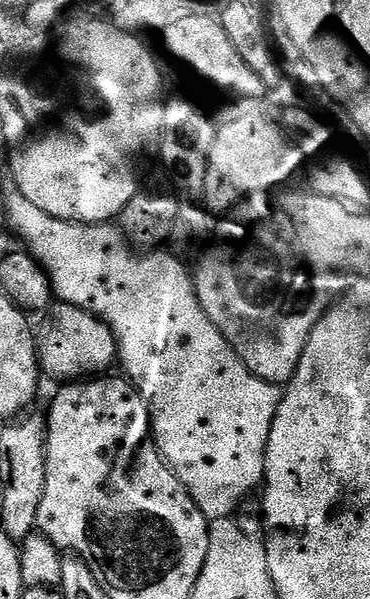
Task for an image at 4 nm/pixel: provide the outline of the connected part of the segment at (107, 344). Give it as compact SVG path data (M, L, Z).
M59 303L45 313L46 321L42 332L37 337L38 362L43 377L51 376L58 382L82 382L87 378L106 374L110 367L115 367L118 359L118 343L112 330L103 324L97 316L80 310L71 304Z

